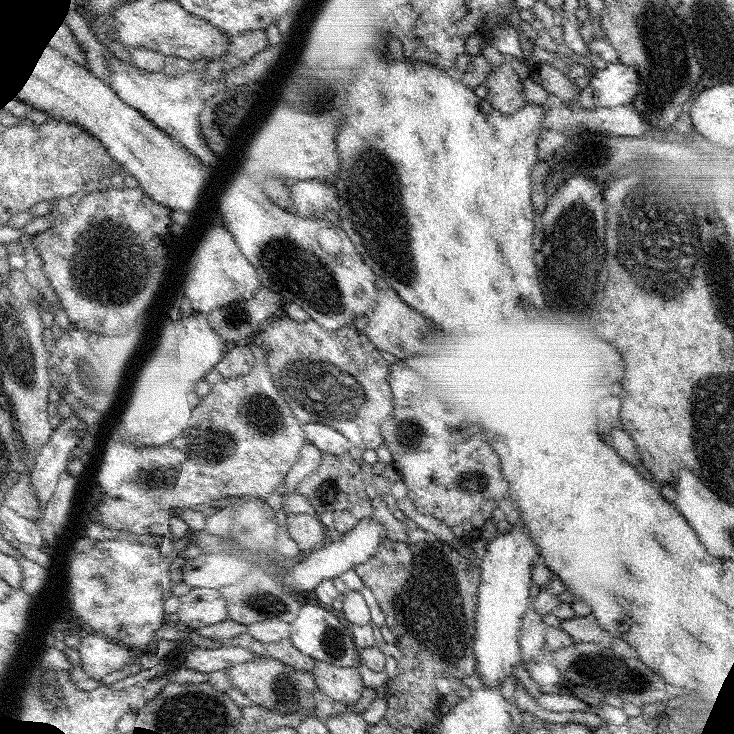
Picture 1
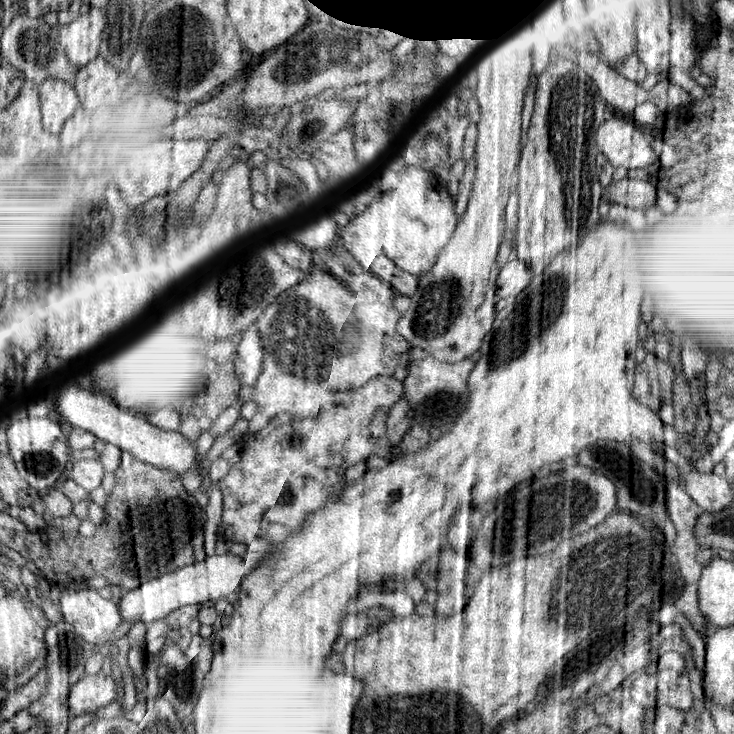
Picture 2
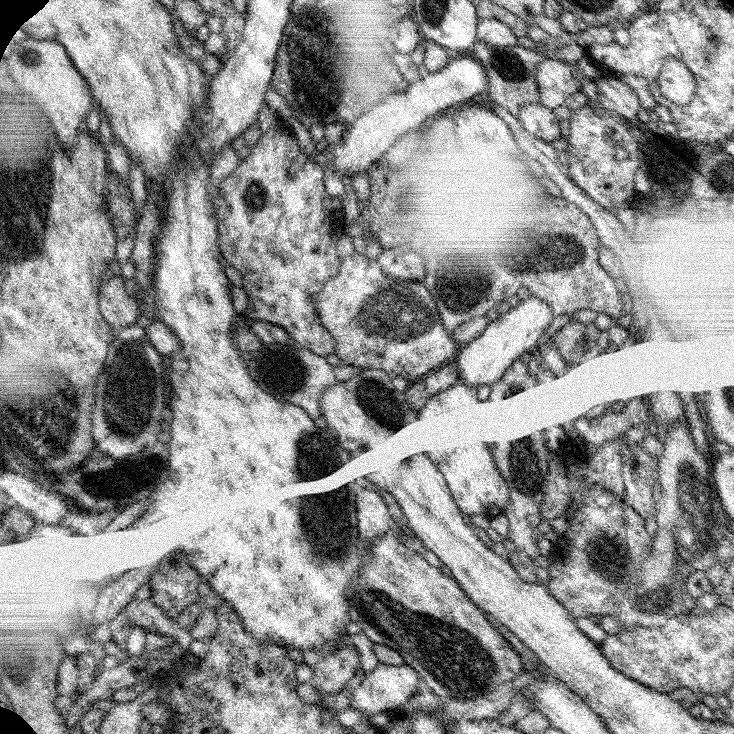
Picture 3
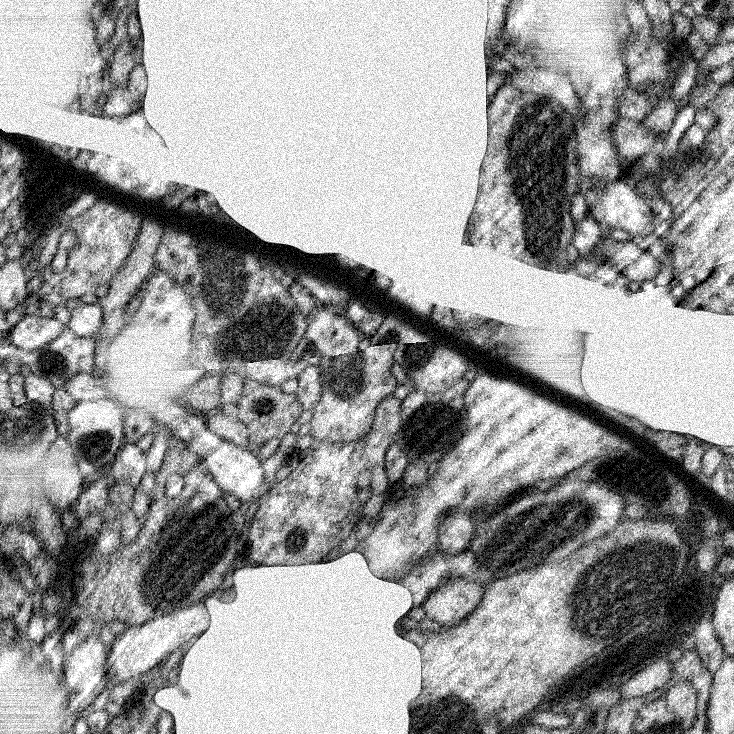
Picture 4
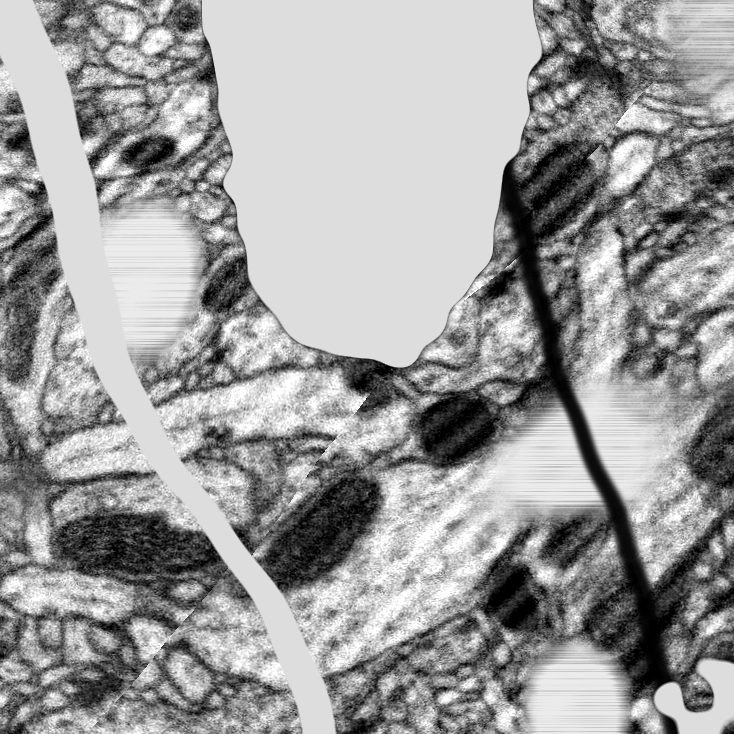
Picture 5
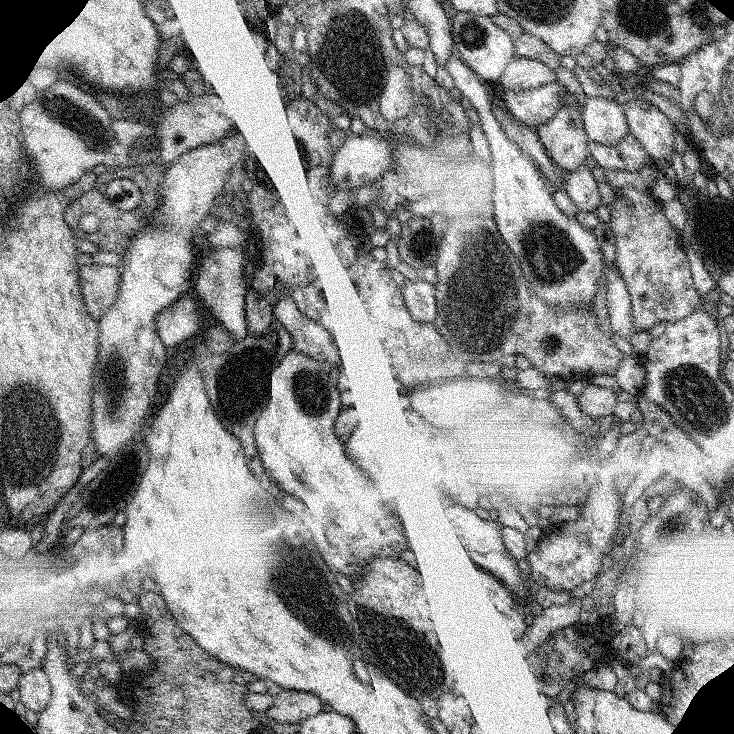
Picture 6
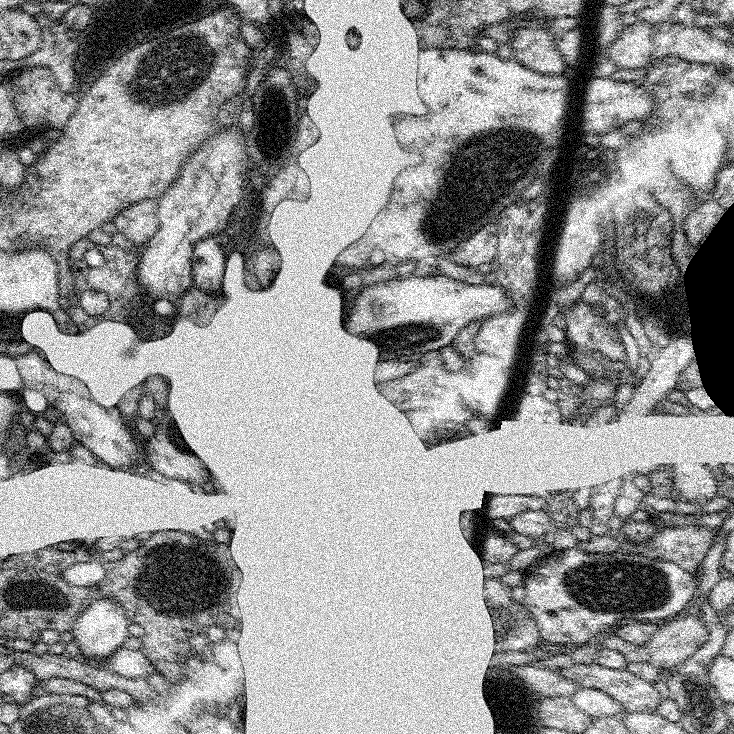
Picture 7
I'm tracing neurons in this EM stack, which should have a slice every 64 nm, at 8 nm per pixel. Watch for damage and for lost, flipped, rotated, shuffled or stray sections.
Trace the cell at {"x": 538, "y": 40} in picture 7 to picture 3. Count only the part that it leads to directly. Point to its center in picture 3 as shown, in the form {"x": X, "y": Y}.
{"x": 332, "y": 673}

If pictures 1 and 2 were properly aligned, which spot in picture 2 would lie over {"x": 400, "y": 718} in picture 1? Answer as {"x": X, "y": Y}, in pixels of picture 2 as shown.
{"x": 32, "y": 547}

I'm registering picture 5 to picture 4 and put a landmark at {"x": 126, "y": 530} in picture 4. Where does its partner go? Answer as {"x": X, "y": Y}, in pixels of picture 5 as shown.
{"x": 559, "y": 111}

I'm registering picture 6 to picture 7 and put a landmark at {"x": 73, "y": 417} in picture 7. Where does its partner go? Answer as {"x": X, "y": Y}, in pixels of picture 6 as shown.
{"x": 187, "y": 105}

